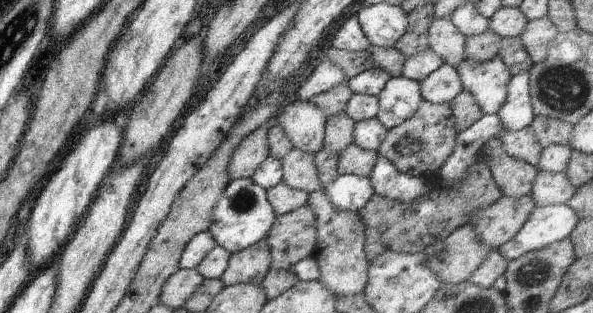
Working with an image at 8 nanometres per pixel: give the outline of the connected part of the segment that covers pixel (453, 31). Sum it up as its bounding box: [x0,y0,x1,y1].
[428,18,465,67]

